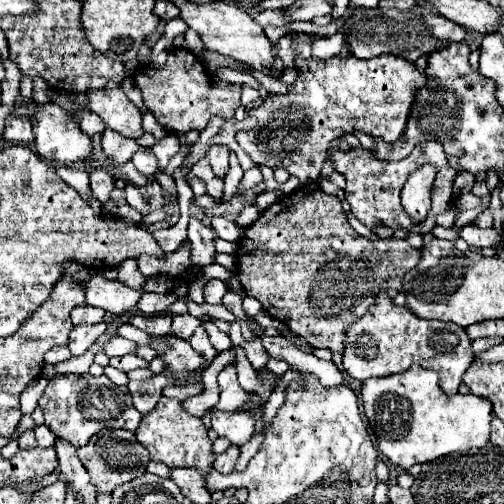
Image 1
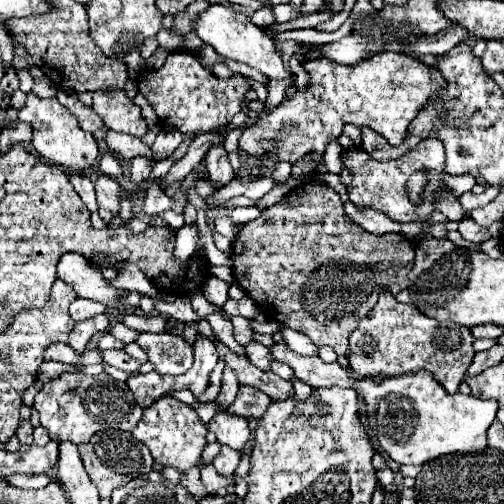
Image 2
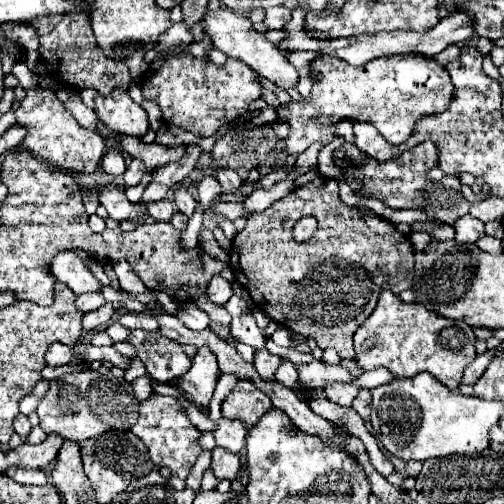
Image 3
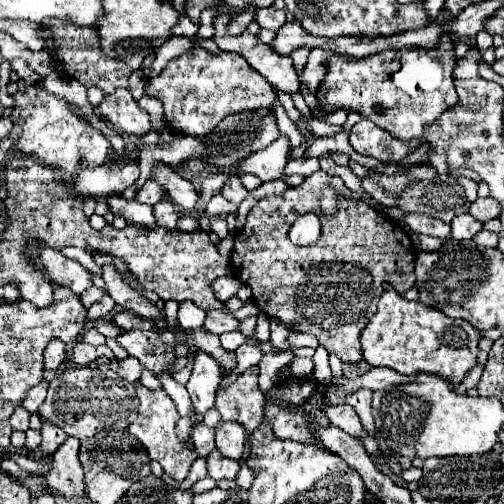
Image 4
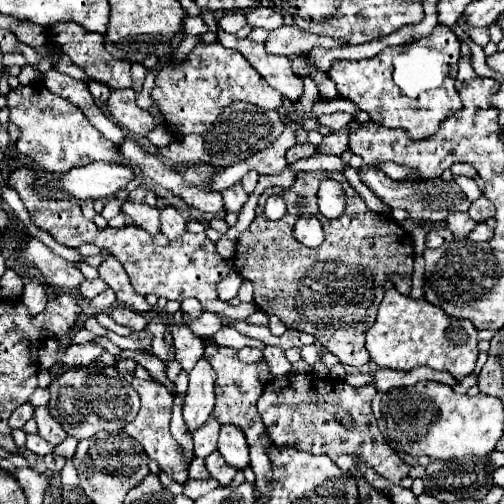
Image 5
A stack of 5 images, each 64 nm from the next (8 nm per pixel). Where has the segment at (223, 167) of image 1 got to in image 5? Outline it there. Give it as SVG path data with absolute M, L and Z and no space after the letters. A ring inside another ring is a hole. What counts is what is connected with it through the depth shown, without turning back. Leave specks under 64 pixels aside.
M236 182L232 188L222 190L222 196L224 196L226 210L236 212L236 214L242 210L242 206L244 206L244 204L246 204L246 200L248 200L248 194L244 192L244 188L242 188L242 184L240 184L240 182Z

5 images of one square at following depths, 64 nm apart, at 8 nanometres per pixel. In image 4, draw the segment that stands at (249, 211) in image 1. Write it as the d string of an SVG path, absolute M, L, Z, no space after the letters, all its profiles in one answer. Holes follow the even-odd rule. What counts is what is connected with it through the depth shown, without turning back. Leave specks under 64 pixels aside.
M220 194L212 196L212 200L206 206L206 214L212 214L212 216L218 216L218 214L236 214L236 212L238 212L238 208L234 204L228 204Z

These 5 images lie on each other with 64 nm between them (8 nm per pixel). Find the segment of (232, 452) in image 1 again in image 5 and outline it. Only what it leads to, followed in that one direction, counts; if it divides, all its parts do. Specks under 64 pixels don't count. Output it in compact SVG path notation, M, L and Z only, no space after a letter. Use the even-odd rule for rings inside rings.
M212 452L208 458L206 458L206 468L210 472L212 478L216 478L220 482L220 486L228 486L232 482L232 478L236 476L236 468L232 468L222 456L220 452Z

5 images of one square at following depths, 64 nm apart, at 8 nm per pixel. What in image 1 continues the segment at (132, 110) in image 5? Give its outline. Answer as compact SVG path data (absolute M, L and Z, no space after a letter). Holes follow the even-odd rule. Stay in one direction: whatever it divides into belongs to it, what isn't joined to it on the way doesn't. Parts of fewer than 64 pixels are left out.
M120 86L102 88L96 92L88 92L86 108L98 114L110 130L120 132L128 138L140 138L142 130L142 114L140 110L128 100Z

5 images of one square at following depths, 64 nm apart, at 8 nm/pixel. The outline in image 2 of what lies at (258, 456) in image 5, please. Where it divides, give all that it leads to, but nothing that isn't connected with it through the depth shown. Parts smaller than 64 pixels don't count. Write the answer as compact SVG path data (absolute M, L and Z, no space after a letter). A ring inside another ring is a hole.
M240 386L238 398L228 406L226 412L246 416L246 418L260 418L266 412L268 404L272 404L272 400L264 392L252 386Z

